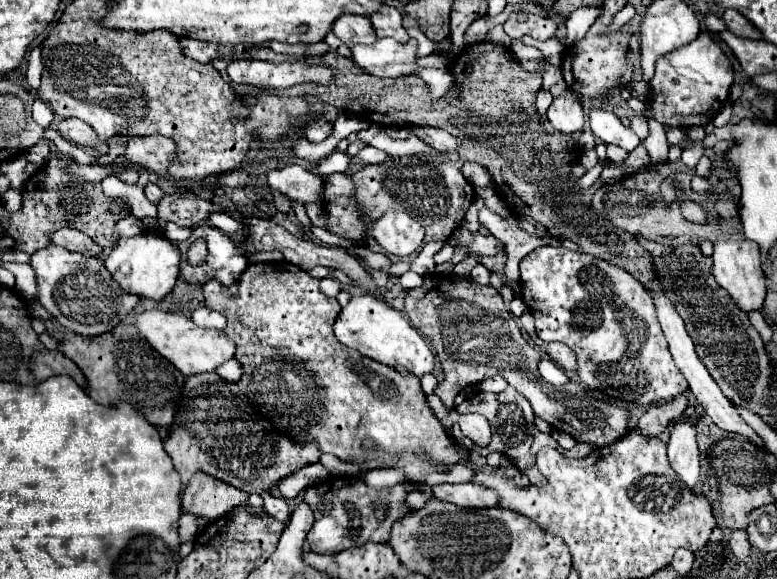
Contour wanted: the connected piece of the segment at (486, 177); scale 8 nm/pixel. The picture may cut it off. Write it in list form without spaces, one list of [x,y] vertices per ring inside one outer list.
[[[461,159],[461,173],[463,177],[475,187],[475,189],[483,189],[483,187],[491,187],[491,173],[489,169],[485,169],[485,165],[477,163],[477,161],[465,161]]]

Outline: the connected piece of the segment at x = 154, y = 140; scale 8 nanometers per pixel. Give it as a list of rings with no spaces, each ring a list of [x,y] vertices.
[[[129,137],[125,143],[123,157],[137,167],[143,167],[145,171],[167,177],[167,169],[173,161],[177,161],[175,143],[169,137]]]

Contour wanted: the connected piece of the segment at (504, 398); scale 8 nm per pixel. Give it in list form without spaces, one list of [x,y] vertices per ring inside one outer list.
[[[507,387],[503,393],[477,393],[477,395],[465,399],[455,409],[457,409],[457,413],[469,413],[469,411],[471,413],[481,413],[481,415],[487,417],[487,421],[491,425],[491,433],[493,433],[491,435],[491,443],[485,445],[485,447],[479,447],[479,445],[471,443],[471,451],[477,451],[483,457],[487,453],[491,453],[491,451],[499,451],[499,453],[511,457],[513,465],[519,467],[521,473],[525,473],[533,485],[545,485],[547,483],[547,479],[539,473],[539,469],[535,465],[535,453],[541,447],[551,445],[565,457],[585,457],[585,455],[589,455],[593,451],[587,443],[577,443],[573,449],[563,449],[549,433],[541,433],[533,423],[535,415],[533,415],[533,409],[531,409],[529,401],[521,393],[517,393],[513,387]]]

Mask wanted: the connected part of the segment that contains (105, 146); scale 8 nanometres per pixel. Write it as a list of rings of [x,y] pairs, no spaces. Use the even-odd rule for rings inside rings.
[[[57,119],[53,125],[51,125],[59,135],[63,135],[65,139],[73,141],[75,145],[83,145],[83,147],[89,147],[89,149],[95,149],[103,155],[109,153],[109,141],[103,141],[97,137],[97,133],[81,119]]]

